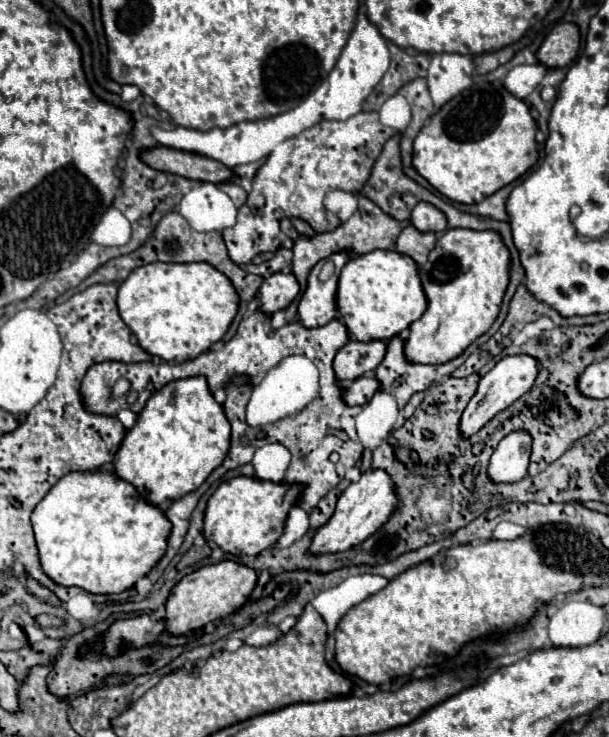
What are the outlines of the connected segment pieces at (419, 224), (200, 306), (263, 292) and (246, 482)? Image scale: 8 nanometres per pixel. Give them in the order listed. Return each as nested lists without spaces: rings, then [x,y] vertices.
[[[421,202],[413,208],[413,214],[411,214],[411,224],[421,230],[421,232],[443,232],[447,230],[447,220],[445,220],[445,214],[441,210],[437,210],[433,204],[427,204],[427,202]]]
[[[153,262],[135,268],[127,280],[119,286],[117,306],[123,322],[129,330],[137,336],[139,346],[149,352],[151,356],[159,356],[161,360],[179,364],[185,360],[197,358],[201,352],[207,352],[213,342],[219,342],[229,324],[233,322],[239,306],[239,296],[225,274],[215,270],[207,262],[193,262],[193,264],[163,264]]]
[[[277,272],[263,280],[259,288],[259,310],[267,316],[285,310],[299,294],[299,284],[291,272]]]
[[[233,478],[223,482],[207,502],[203,536],[207,542],[217,544],[225,554],[257,556],[271,548],[283,534],[283,524],[289,508],[297,502],[301,486],[273,484],[255,478]]]

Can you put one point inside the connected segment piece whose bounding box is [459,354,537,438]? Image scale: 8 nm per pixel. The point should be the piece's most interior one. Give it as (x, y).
(510, 378)

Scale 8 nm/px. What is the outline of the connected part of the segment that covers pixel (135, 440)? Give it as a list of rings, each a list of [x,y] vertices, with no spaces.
[[[203,376],[175,380],[151,396],[137,414],[137,422],[127,430],[113,458],[117,478],[135,486],[151,506],[165,500],[179,500],[197,490],[205,478],[223,462],[229,452],[231,428],[223,406],[215,402]]]

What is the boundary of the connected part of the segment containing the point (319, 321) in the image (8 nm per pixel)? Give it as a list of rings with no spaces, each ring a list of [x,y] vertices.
[[[333,254],[329,260],[335,264],[335,272],[327,282],[319,282],[317,276],[323,268],[323,260],[311,270],[309,280],[307,280],[307,290],[299,300],[297,306],[297,318],[305,328],[319,328],[325,326],[329,320],[333,320],[337,316],[337,308],[335,308],[335,292],[337,292],[337,280],[339,280],[339,272],[345,266],[345,262],[351,256],[341,256]]]

